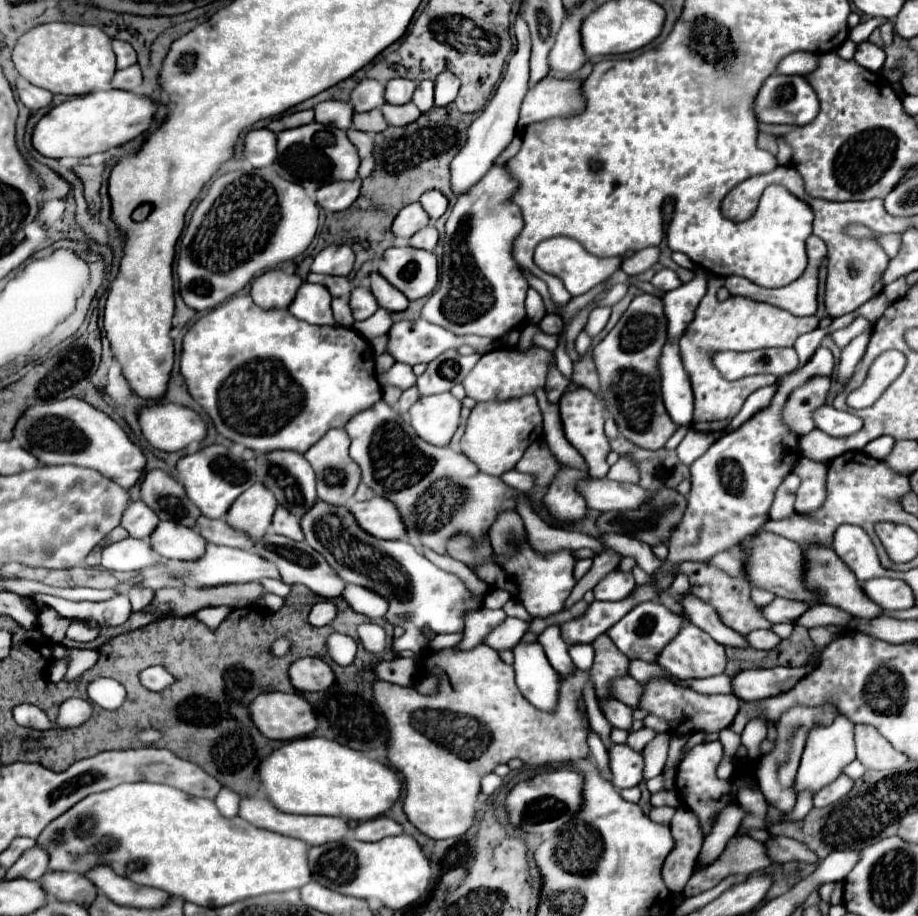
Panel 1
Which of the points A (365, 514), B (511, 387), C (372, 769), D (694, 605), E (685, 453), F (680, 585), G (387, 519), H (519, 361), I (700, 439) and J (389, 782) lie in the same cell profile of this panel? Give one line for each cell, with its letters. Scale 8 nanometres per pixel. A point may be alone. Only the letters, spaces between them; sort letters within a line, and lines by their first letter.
A G
B H
C J
D
E I
F

